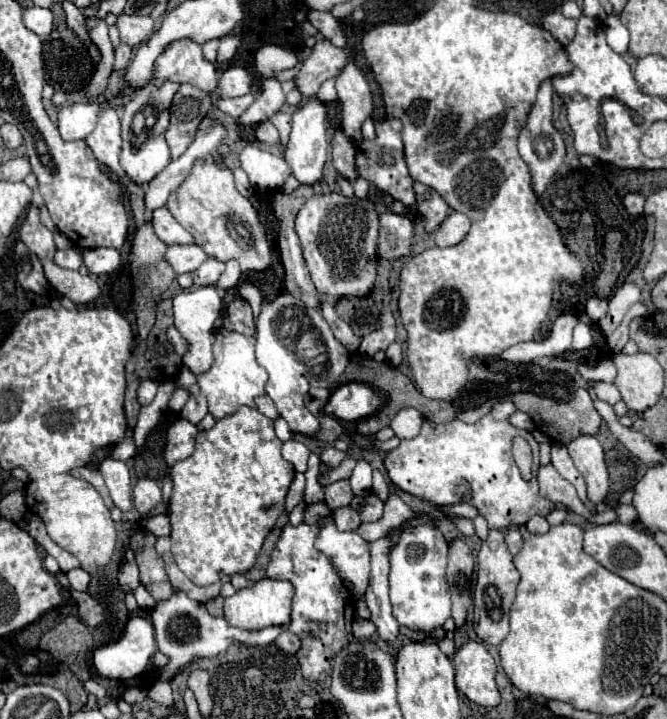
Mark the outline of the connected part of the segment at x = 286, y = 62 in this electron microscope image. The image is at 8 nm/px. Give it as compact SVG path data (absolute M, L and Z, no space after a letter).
M266 44L255 55L254 66L263 77L273 77L283 69L297 65L297 55L283 46Z

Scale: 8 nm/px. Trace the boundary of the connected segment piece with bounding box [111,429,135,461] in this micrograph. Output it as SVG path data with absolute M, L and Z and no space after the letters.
M127 429L127 435L125 439L113 449L111 457L117 459L117 461L127 461L135 455L135 443L133 443L133 429Z

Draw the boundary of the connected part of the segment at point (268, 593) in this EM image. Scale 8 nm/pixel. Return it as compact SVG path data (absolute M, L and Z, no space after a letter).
M265 577L225 599L225 619L233 627L249 631L265 629L269 625L287 627L291 621L291 599L293 599L293 585L289 581L275 581Z

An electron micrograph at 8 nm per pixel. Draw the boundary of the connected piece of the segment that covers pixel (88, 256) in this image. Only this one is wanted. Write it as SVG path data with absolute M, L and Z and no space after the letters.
M87 249L83 253L83 261L93 275L113 273L119 267L119 251L115 249Z

